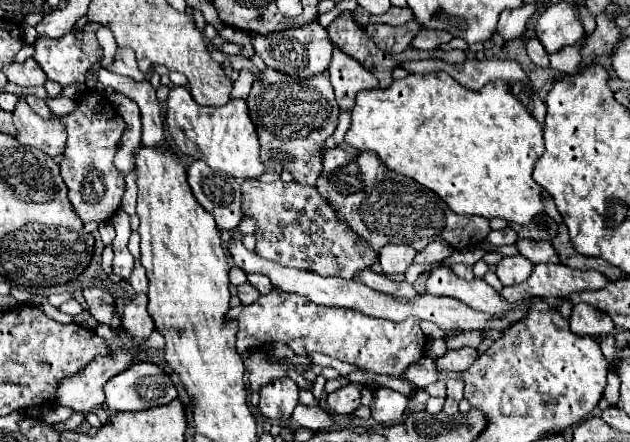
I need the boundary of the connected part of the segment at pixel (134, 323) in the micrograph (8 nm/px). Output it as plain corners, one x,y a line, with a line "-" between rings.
135,295
135,299
123,311
123,327
139,341
147,339
153,333
153,319
147,313
147,295

